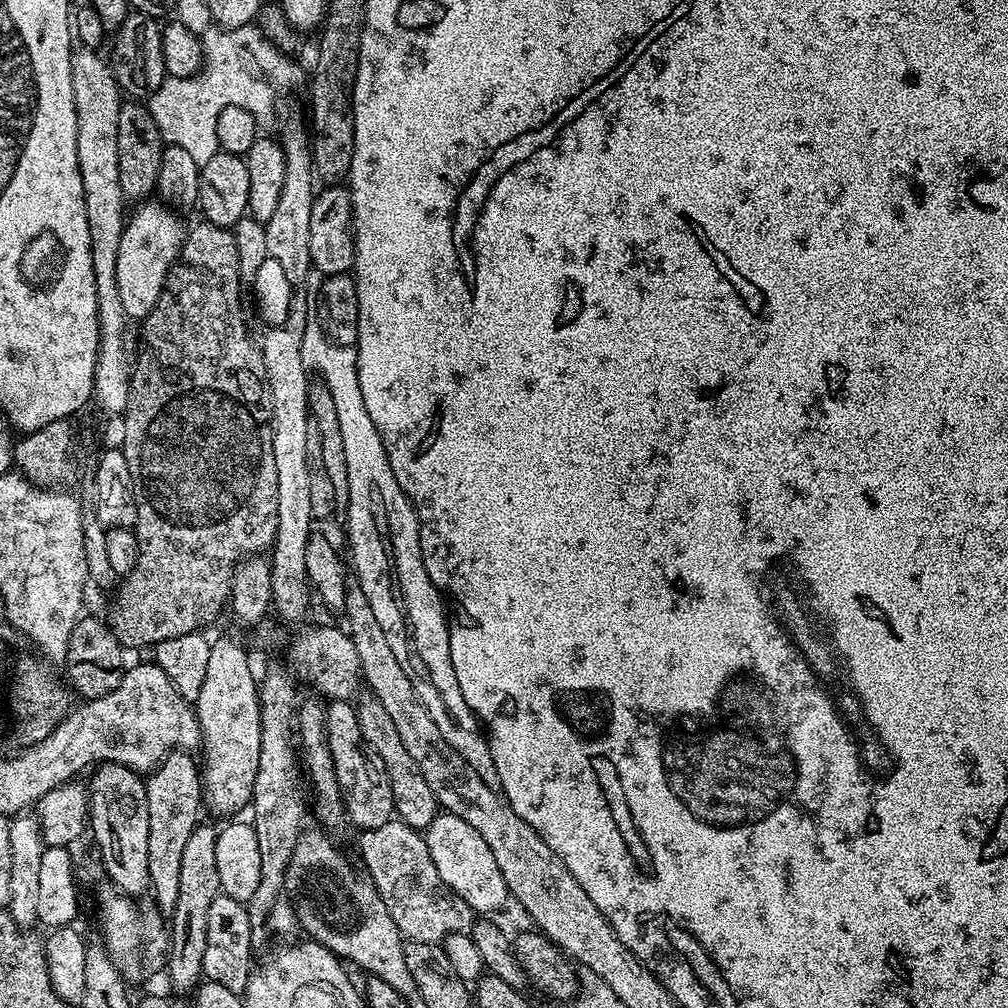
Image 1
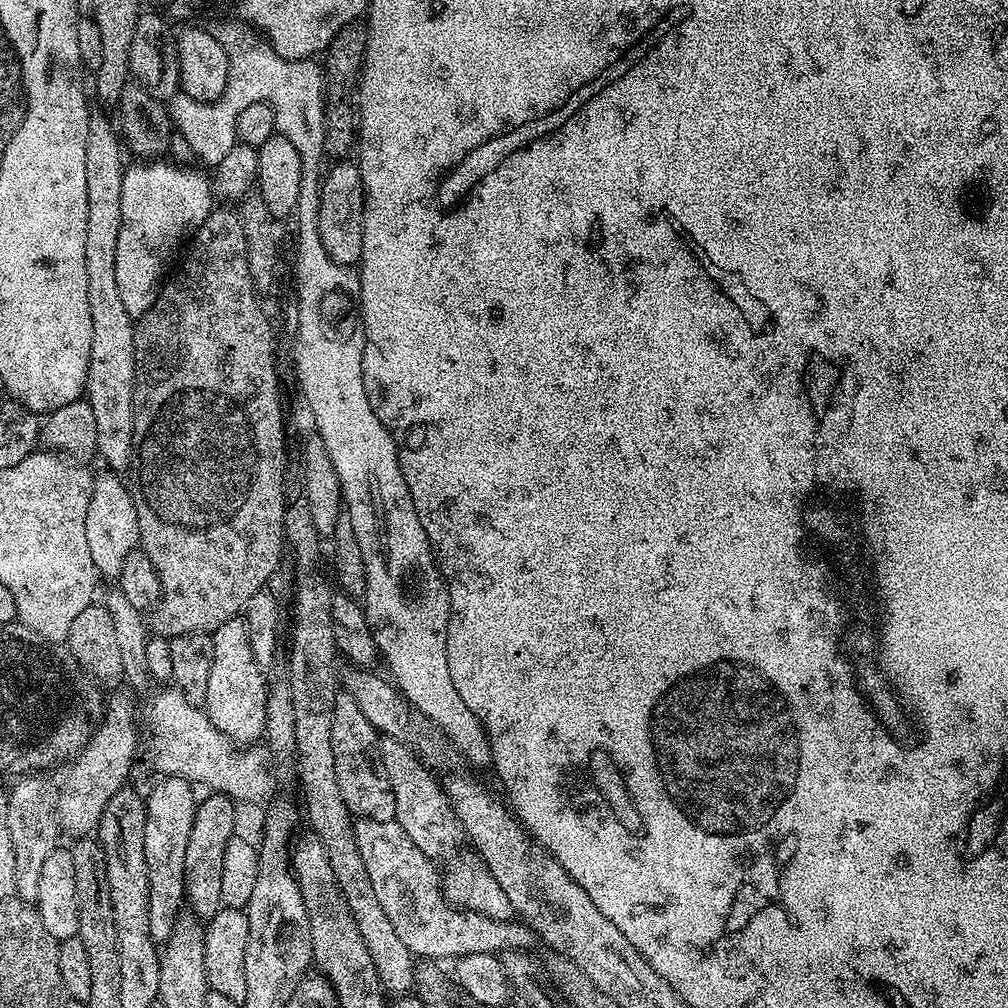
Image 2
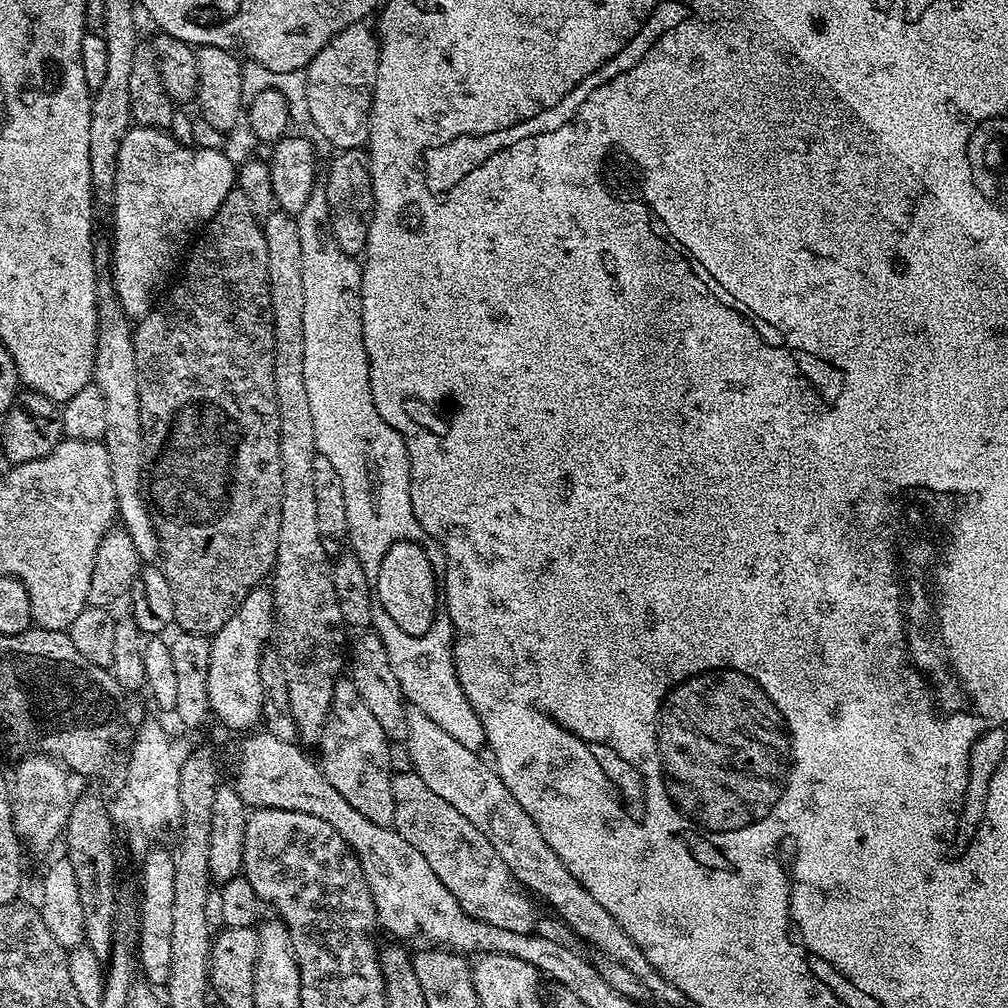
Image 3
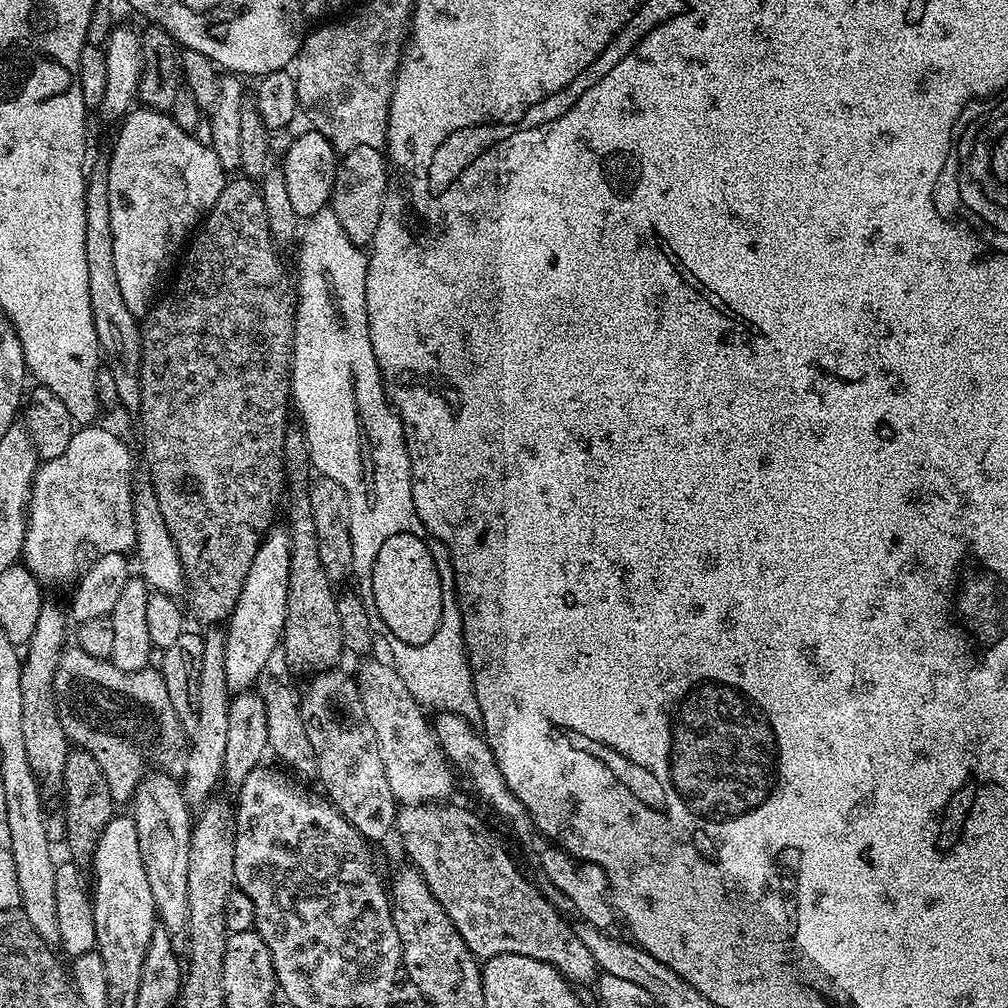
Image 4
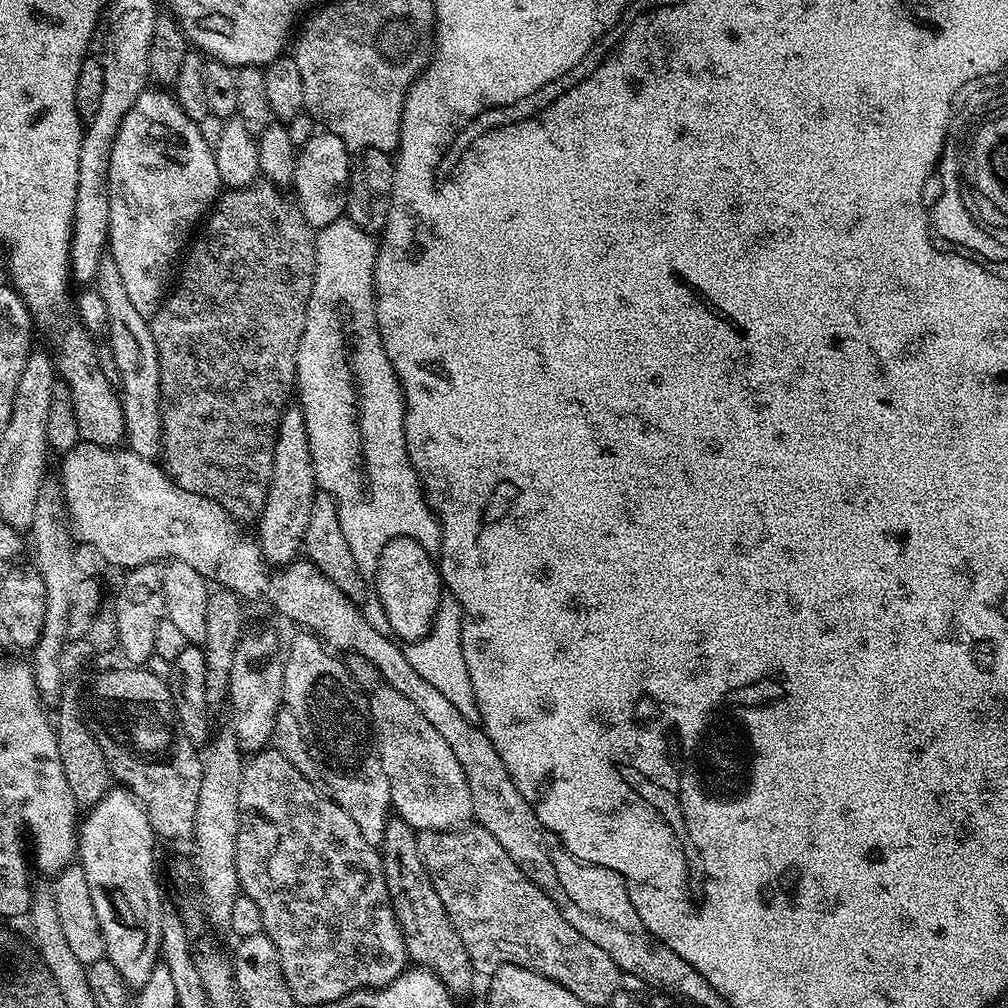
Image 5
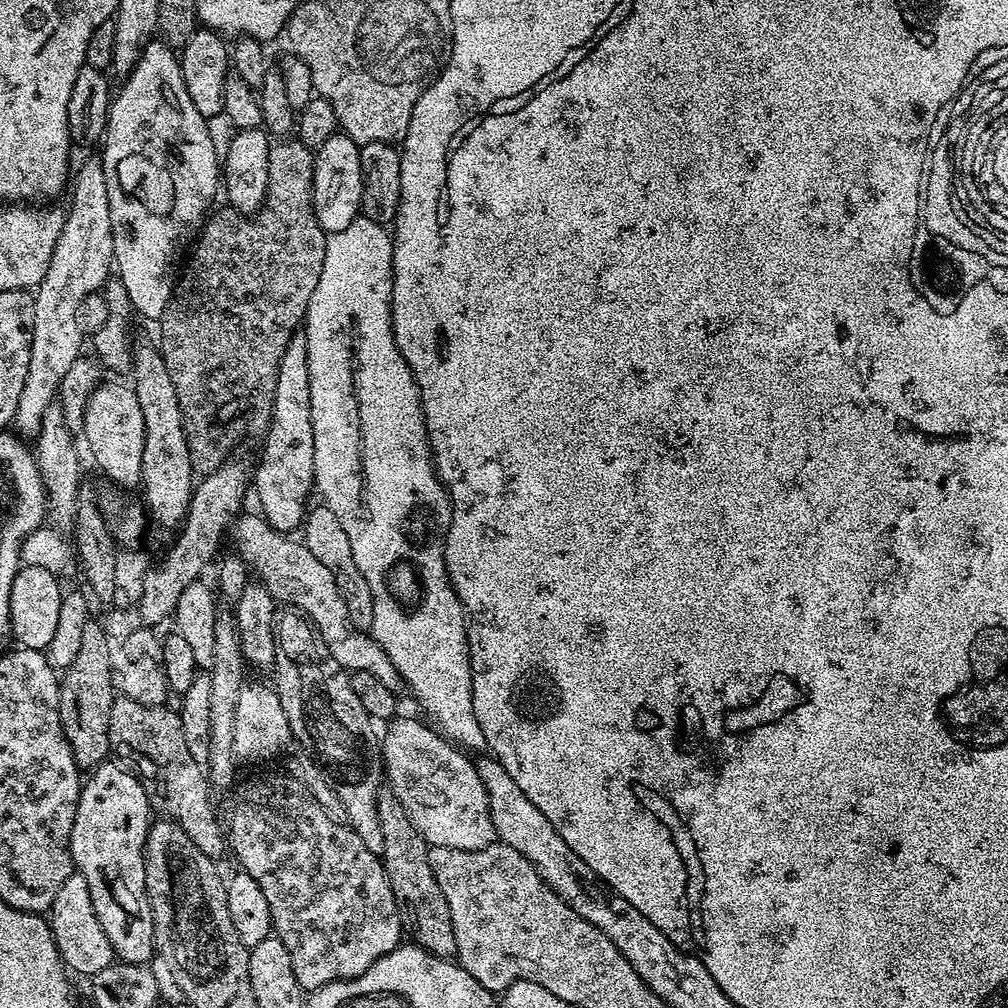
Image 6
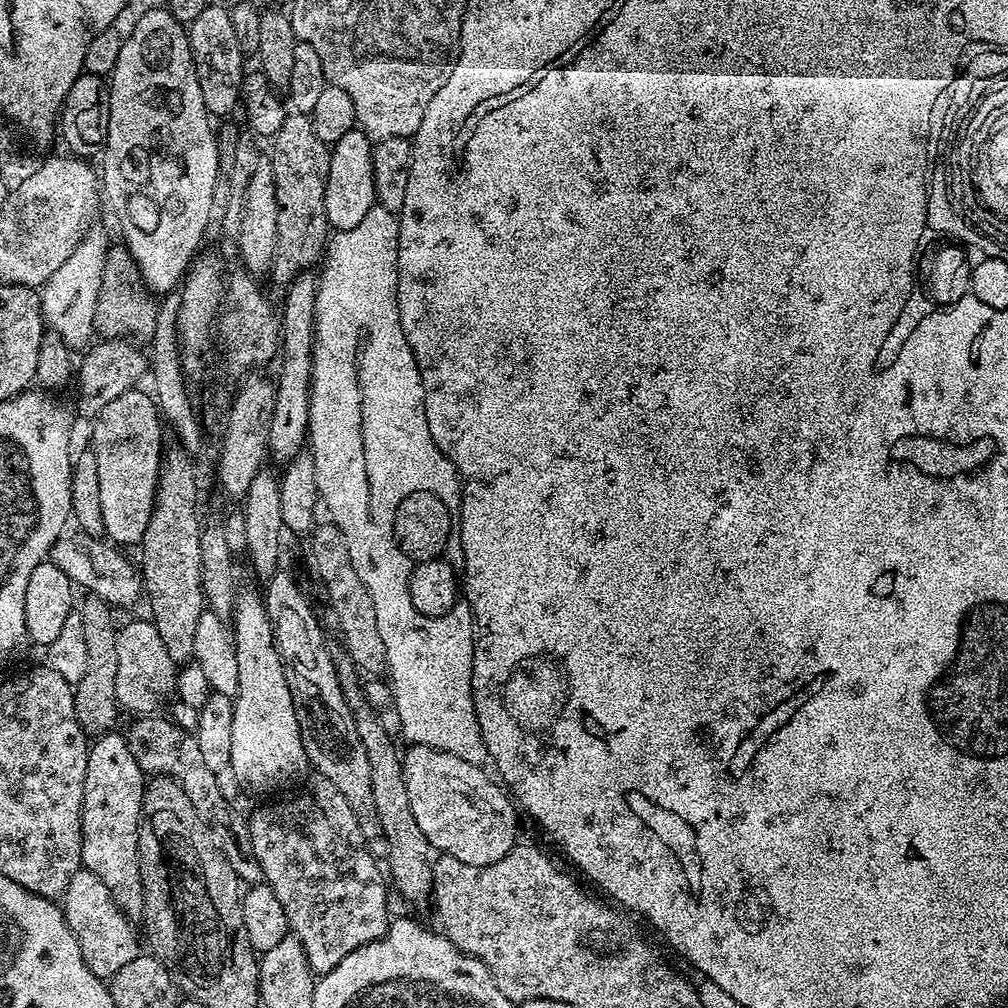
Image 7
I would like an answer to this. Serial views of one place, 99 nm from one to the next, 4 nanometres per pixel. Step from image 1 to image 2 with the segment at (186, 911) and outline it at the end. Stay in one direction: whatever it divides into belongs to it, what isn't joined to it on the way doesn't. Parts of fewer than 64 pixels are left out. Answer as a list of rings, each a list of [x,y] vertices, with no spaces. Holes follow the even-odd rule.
[[[212,792],[196,805],[194,826],[190,826],[190,842],[186,845],[186,866],[184,867],[184,894],[187,907],[201,922],[207,922],[218,914],[222,906],[222,857],[226,846],[234,838],[236,828],[237,801]]]

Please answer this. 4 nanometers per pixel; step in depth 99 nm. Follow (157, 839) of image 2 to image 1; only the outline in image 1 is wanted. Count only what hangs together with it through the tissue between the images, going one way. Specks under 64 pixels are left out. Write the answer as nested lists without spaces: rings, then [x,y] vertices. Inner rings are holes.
[[[177,750],[168,753],[161,760],[157,768],[153,768],[146,780],[146,802],[150,806],[150,858],[148,859],[148,882],[150,885],[150,896],[153,896],[155,907],[161,916],[171,917],[174,910],[174,902],[178,902],[178,874],[182,867],[182,849],[186,847],[186,841],[196,828],[201,819],[202,812],[202,772],[191,760],[189,753]]]

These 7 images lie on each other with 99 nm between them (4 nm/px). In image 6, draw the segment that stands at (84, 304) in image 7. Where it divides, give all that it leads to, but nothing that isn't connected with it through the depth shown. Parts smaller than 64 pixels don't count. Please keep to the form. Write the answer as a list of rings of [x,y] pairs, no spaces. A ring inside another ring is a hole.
[[[103,159],[88,160],[80,169],[75,169],[70,180],[72,197],[66,203],[66,215],[62,234],[58,234],[58,242],[54,246],[54,254],[50,258],[50,266],[46,270],[46,278],[34,289],[34,334],[30,346],[30,366],[26,370],[26,386],[22,386],[22,394],[18,397],[18,410],[14,428],[21,437],[35,438],[42,426],[42,416],[46,414],[46,406],[52,404],[60,390],[62,374],[74,366],[74,362],[82,355],[80,348],[80,307],[91,292],[99,293],[110,279],[114,268],[114,238],[110,222],[110,198],[106,194],[106,174]]]

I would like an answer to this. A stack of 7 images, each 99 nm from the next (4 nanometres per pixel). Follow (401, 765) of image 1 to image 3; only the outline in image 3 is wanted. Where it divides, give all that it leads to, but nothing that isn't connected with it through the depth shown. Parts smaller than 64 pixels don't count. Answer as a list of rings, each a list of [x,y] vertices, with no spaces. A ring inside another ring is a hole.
[[[411,770],[397,771],[393,775],[392,793],[396,833],[426,858],[430,870],[438,874],[438,882],[454,894],[466,914],[490,926],[502,926],[502,930],[533,931],[536,912],[528,901],[529,893],[518,890],[512,871],[506,862],[502,862],[502,854],[490,846],[488,839],[482,838],[482,834],[478,834],[478,830],[474,830],[474,826],[450,806],[450,802],[438,798],[438,794],[434,794],[434,790],[430,790],[430,786],[426,786],[426,782]]]

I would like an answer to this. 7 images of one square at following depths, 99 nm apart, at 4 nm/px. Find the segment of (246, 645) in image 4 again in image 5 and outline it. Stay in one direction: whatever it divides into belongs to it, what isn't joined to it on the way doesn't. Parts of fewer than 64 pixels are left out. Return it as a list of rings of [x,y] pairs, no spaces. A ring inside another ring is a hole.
[[[299,406],[285,407],[276,431],[274,470],[266,494],[266,506],[258,517],[260,553],[269,564],[291,564],[301,555],[306,526],[310,523],[310,506],[317,491],[316,475],[310,458],[310,438],[306,434],[306,418]]]

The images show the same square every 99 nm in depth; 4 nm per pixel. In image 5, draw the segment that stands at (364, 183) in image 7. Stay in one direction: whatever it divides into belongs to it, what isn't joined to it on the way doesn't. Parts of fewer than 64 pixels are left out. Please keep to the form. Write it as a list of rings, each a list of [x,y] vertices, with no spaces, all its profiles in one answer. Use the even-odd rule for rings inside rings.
[[[323,130],[317,131],[306,143],[298,148],[296,153],[296,169],[292,184],[294,199],[299,204],[306,222],[319,230],[330,226],[330,222],[341,219],[346,212],[346,198],[348,197],[348,172],[352,169],[353,157],[338,138],[338,134],[330,134]]]

